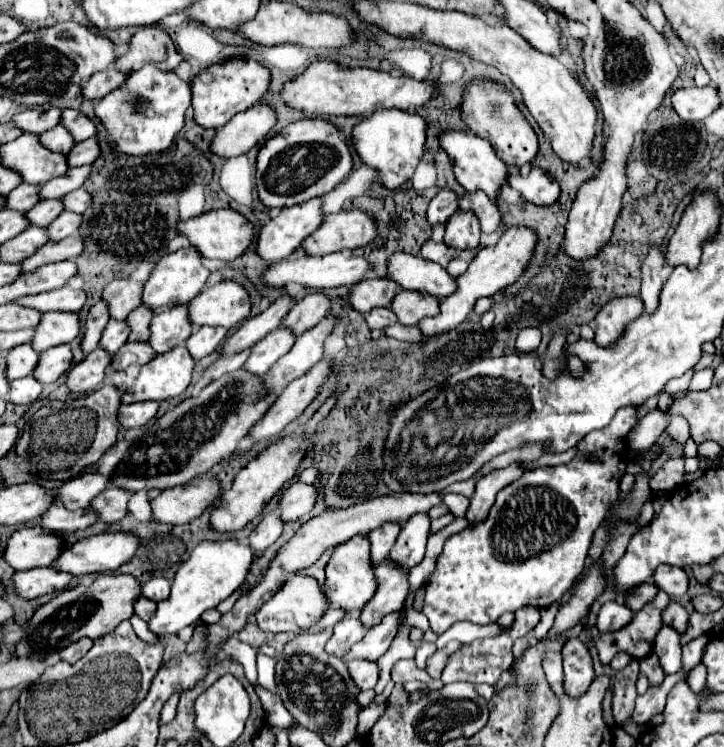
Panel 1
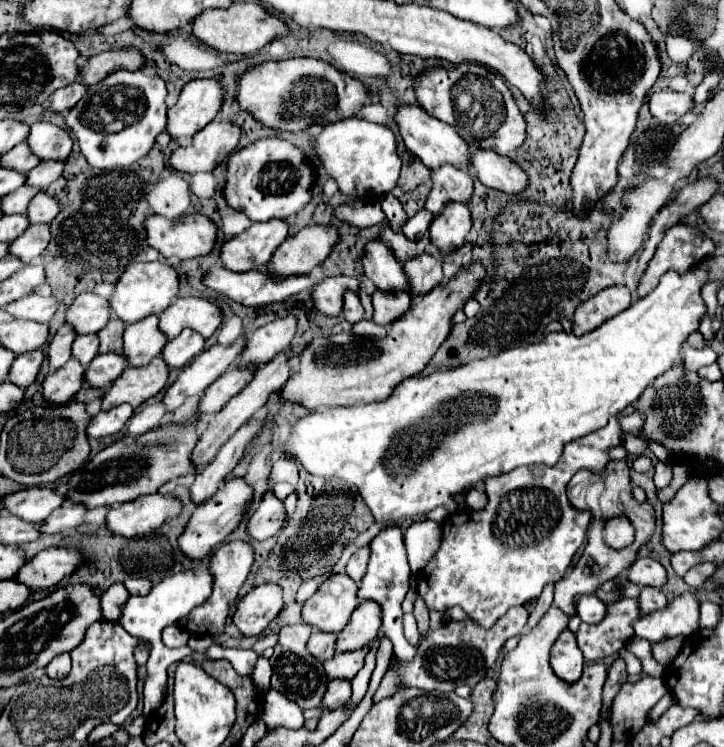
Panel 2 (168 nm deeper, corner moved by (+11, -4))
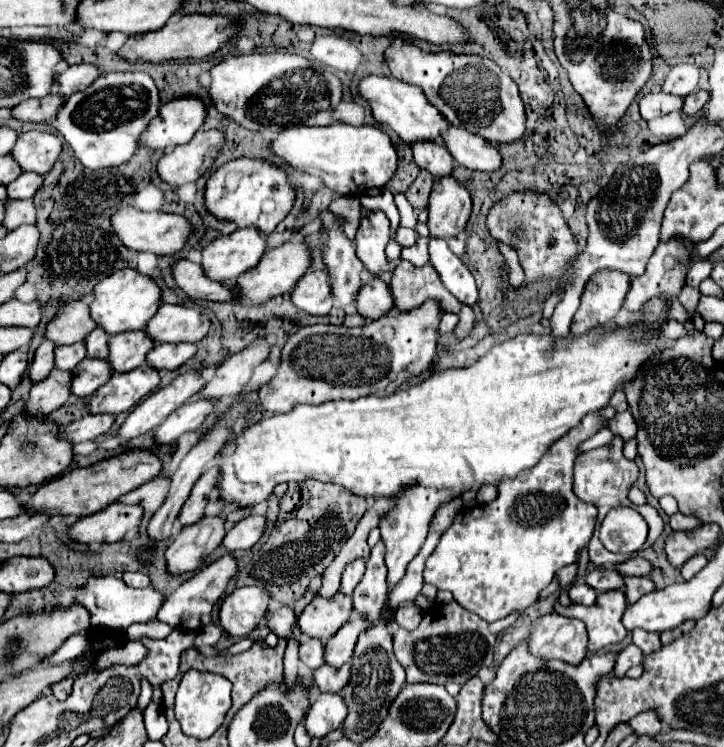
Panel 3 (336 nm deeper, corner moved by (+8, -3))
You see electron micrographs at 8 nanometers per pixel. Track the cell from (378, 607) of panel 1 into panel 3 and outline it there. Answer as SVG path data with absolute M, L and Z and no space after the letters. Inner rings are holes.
M352 618L350 622L346 622L344 628L340 628L324 646L324 656L326 656L326 664L340 668L342 664L350 662L352 658L352 650L356 646L356 638L360 632L364 632L368 628L368 620L364 618Z

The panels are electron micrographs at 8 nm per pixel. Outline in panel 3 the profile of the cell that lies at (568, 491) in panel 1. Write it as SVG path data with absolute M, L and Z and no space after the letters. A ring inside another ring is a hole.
M588 414L580 426L574 426L570 434L558 438L534 468L520 472L512 480L504 478L498 486L498 498L494 502L460 510L452 526L442 534L436 550L426 560L424 582L434 584L438 590L450 590L462 608L478 614L486 622L506 618L508 614L524 610L536 602L540 592L552 582L554 574L560 568L576 562L578 552L586 548L592 538L596 526L596 506L582 502L572 492L573 468L579 444L605 428L607 421L598 414Z

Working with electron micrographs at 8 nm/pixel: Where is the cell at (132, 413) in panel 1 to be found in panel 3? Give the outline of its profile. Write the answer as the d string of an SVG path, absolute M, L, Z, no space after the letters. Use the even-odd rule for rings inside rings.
M86 414L80 420L64 426L58 434L60 440L66 440L70 444L78 444L84 440L94 440L100 434L108 432L114 424L114 416L110 414Z

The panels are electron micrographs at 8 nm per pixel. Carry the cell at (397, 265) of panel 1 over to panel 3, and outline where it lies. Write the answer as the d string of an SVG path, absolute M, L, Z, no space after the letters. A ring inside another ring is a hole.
M380 210L368 212L360 220L354 244L358 258L374 276L382 276L388 270L388 258L384 252L388 242L390 242L390 222L386 214Z

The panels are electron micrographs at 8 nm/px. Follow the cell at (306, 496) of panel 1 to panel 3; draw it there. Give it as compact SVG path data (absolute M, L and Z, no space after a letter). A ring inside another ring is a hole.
M264 516L242 518L232 530L226 532L226 536L222 540L222 548L226 548L228 552L252 548L260 540L260 536L264 532L264 526L266 526Z

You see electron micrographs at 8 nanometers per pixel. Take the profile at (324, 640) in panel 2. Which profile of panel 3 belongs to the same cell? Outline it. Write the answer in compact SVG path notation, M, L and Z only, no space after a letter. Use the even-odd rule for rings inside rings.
M306 638L300 642L298 654L300 654L300 660L314 670L324 664L324 642L320 642L318 638Z

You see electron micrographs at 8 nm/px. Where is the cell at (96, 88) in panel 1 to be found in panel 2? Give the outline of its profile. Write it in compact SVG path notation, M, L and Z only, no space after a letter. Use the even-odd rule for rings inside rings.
M75 81L69 87L57 89L53 93L53 101L51 101L49 109L65 113L65 111L69 111L69 109L73 109L77 105L77 101L81 99L81 95L85 95L85 91L87 91L87 87L81 81Z

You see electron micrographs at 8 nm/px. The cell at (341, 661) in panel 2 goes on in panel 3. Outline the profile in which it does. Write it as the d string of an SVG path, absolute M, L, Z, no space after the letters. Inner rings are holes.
M324 664L318 670L314 670L314 686L320 692L338 694L346 686L348 676L350 676L350 664L344 664L342 668L336 668L336 670L332 670L332 666Z

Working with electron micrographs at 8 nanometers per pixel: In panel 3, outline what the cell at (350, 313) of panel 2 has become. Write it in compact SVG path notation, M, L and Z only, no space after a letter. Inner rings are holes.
M330 210L320 212L320 220L326 230L322 256L326 272L330 274L332 296L342 304L354 304L354 298L362 286L360 272L364 270L364 264L356 256L354 242L344 234L340 220Z

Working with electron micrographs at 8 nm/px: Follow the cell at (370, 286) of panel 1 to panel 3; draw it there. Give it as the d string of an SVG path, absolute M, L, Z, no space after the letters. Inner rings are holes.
M326 270L306 272L292 290L292 302L296 308L308 314L328 314L332 308L332 292Z

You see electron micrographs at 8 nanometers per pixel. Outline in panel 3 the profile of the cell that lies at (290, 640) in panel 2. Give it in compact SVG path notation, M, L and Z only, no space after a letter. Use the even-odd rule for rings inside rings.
M272 606L268 610L268 614L264 616L266 622L268 622L268 628L278 634L280 638L290 638L294 636L296 640L302 640L302 632L296 624L296 618L294 618L294 612L292 612L292 606Z

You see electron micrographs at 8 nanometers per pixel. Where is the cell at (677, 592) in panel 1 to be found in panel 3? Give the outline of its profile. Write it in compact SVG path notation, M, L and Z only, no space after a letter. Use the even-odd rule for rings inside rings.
M632 556L626 562L616 564L614 568L622 576L650 576L650 562L644 560L642 556Z

